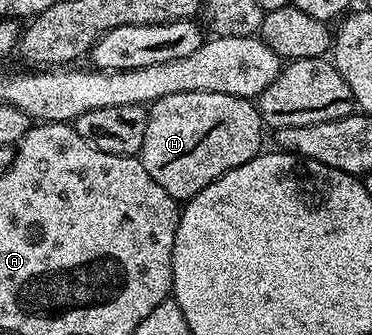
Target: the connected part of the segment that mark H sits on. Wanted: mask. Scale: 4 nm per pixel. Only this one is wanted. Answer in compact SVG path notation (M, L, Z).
M204 92L168 94L147 108L145 142L138 159L143 161L145 170L149 170L149 178L153 178L161 190L165 190L177 202L186 202L229 170L245 166L245 162L259 155L264 147L263 132L265 125L258 107L246 96Z

